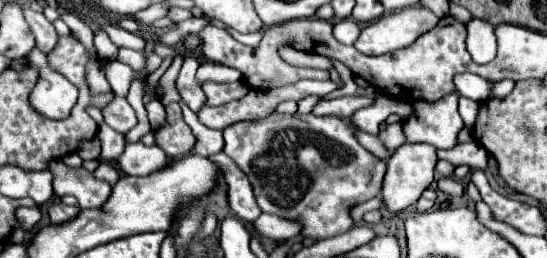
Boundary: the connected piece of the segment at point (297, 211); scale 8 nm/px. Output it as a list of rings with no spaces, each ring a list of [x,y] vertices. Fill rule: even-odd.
[[[272,112],[264,120],[232,124],[224,132],[226,154],[240,166],[240,170],[248,176],[256,202],[262,212],[274,214],[286,220],[298,220],[302,226],[302,236],[312,238],[314,242],[326,240],[332,236],[340,236],[352,230],[354,220],[350,210],[381,193],[387,160],[372,156],[366,148],[360,148],[356,138],[352,136],[350,122],[336,116],[312,116],[304,114],[280,114]],[[294,160],[302,172],[294,172]]]

